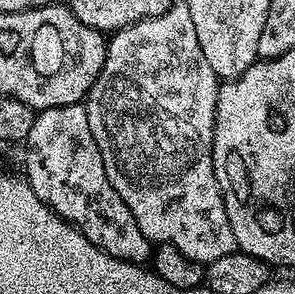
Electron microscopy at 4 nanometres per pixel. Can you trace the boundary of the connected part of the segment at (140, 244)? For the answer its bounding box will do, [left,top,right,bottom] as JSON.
[23,104,153,266]

